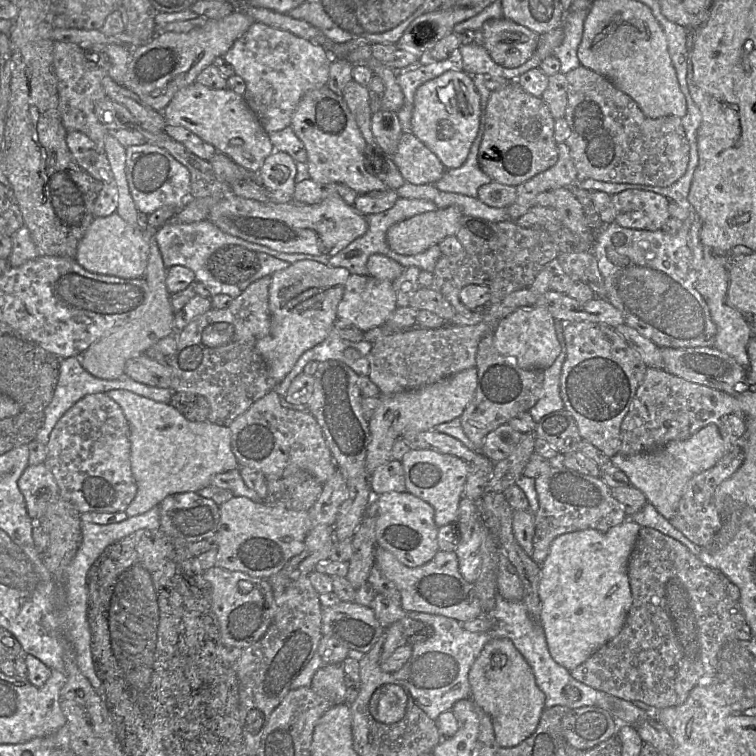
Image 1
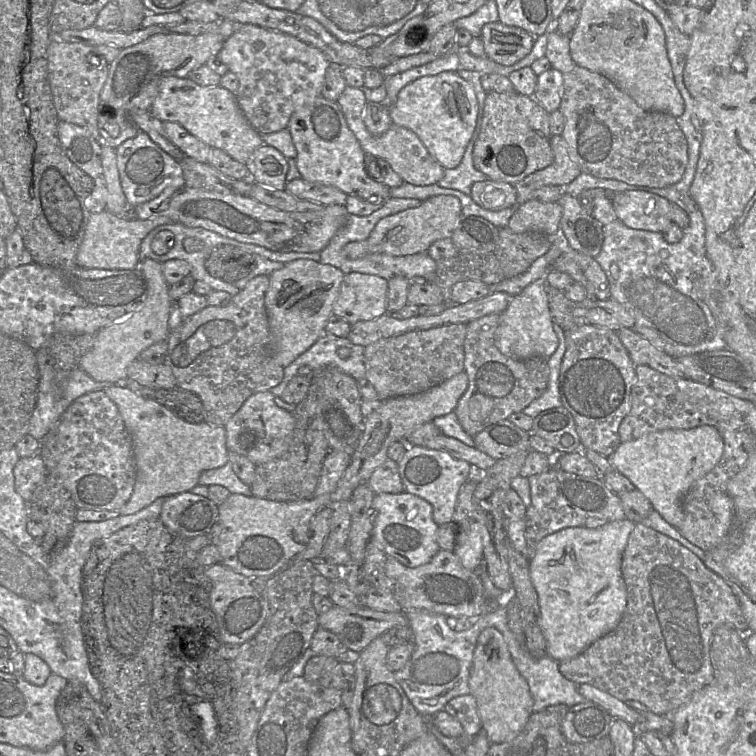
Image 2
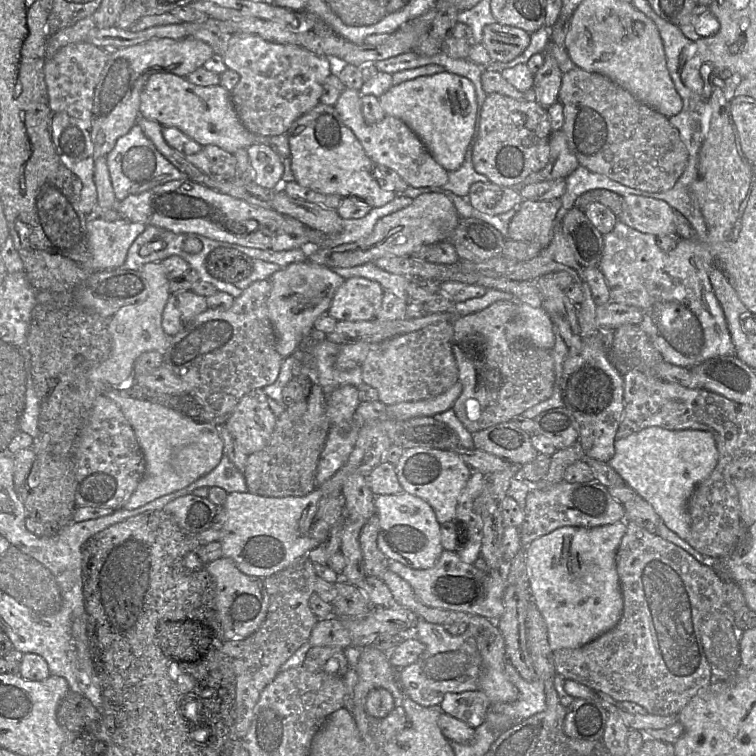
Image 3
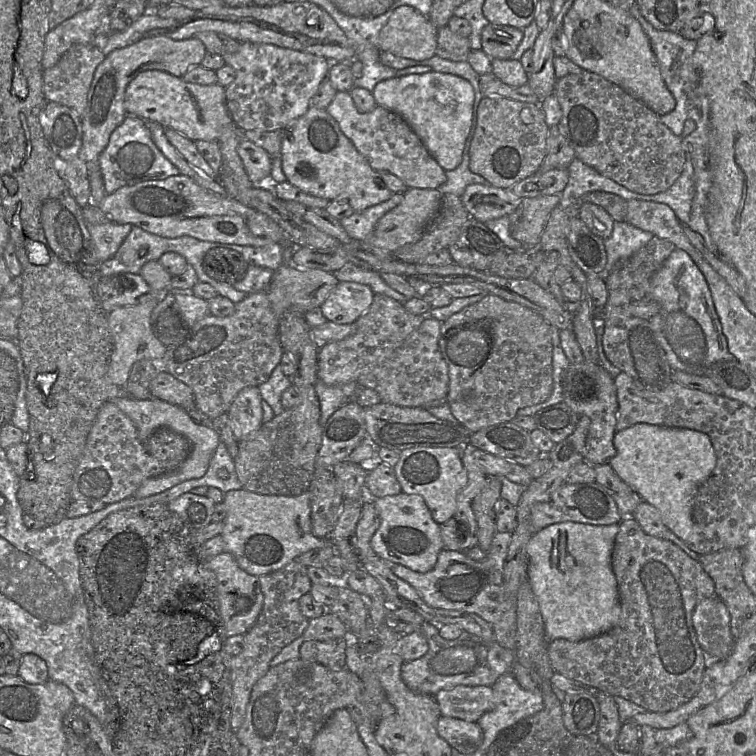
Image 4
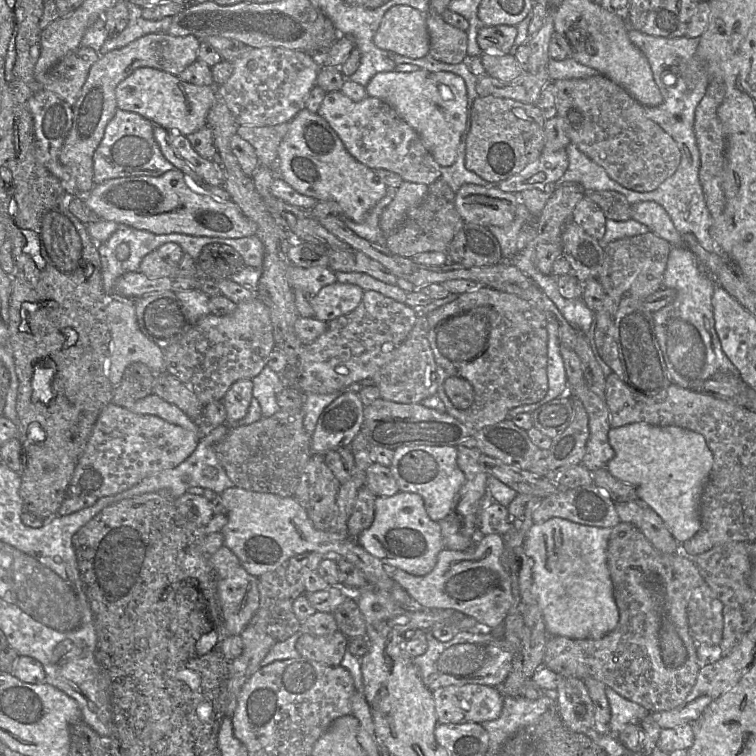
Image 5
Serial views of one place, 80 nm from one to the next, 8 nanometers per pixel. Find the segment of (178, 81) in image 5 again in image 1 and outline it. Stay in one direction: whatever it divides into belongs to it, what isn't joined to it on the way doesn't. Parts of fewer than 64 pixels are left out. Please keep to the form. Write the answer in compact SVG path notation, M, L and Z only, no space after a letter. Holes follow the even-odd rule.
M194 82L179 89L161 113L166 123L190 130L253 174L258 173L265 159L275 151L268 133L243 96L227 88L211 89Z

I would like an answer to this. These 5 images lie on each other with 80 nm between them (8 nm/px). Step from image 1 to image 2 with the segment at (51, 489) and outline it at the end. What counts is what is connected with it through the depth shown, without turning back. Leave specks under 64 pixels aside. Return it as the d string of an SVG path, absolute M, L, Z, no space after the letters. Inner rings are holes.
M40 455L20 457L13 469L15 490L28 502L44 482L47 468Z

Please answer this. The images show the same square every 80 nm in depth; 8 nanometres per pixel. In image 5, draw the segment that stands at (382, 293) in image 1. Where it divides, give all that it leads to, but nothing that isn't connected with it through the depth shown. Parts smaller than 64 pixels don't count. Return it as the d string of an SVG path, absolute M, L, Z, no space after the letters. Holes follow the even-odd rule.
M336 282L310 297L314 318L326 323L354 311L362 302L364 290L354 284Z

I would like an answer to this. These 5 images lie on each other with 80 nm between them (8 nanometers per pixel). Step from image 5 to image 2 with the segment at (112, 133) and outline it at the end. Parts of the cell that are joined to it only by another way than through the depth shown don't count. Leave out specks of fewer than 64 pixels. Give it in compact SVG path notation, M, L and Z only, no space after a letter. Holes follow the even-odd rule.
M139 131L134 138L127 139L115 150L121 187L133 210L139 204L156 198L167 188L185 187L180 162L163 151L144 132Z

